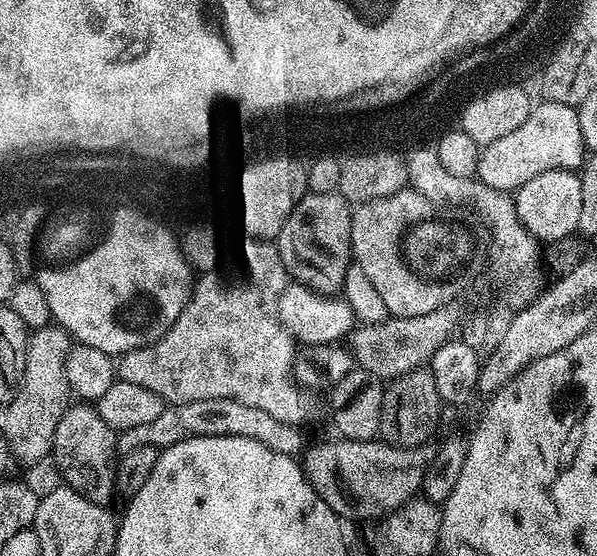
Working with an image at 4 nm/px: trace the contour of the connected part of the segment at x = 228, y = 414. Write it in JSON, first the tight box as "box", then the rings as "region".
{"box":[123,400,305,456],"region":[[[198,400],[198,404],[161,409],[154,424],[123,435],[124,453],[130,455],[155,446],[159,450],[171,452],[191,442],[249,442],[252,446],[266,444],[268,448],[296,456],[305,449],[304,432],[301,427],[274,420],[274,416],[261,412],[259,408],[242,404],[242,400]]]}

